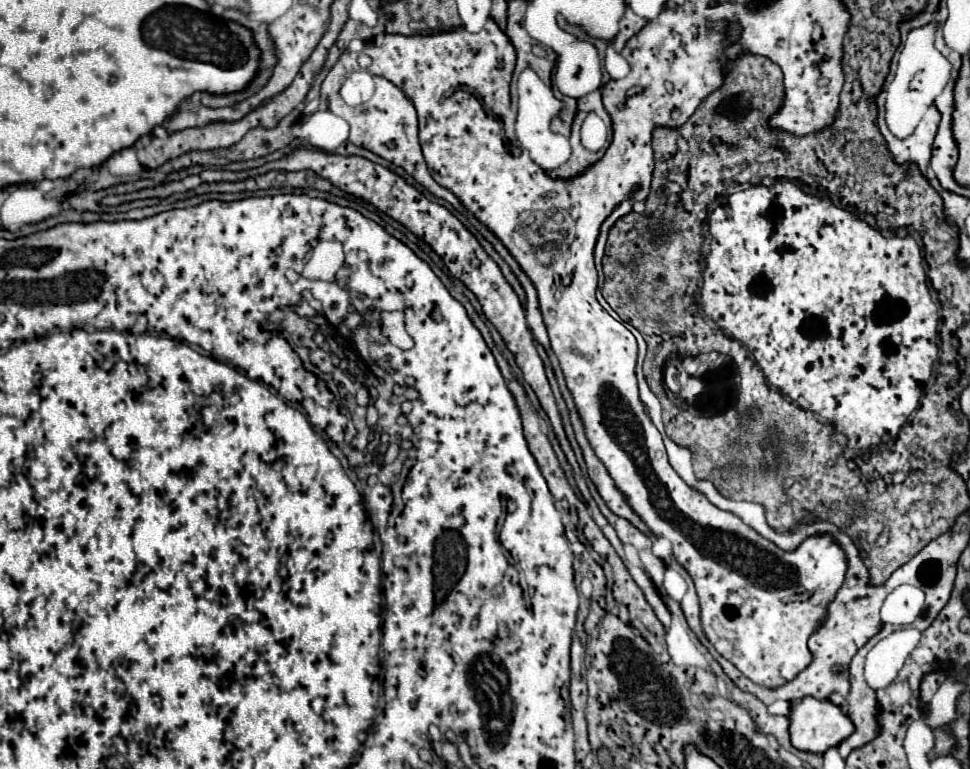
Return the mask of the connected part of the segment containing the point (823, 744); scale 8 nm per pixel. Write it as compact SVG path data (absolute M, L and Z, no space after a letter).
M803 697L801 701L795 701L791 705L791 743L793 747L797 747L799 751L811 751L811 753L825 753L829 747L837 747L841 741L845 741L853 731L855 725L851 723L851 719L841 711L839 705L831 703L831 701L819 701L819 699L811 699L811 697Z

